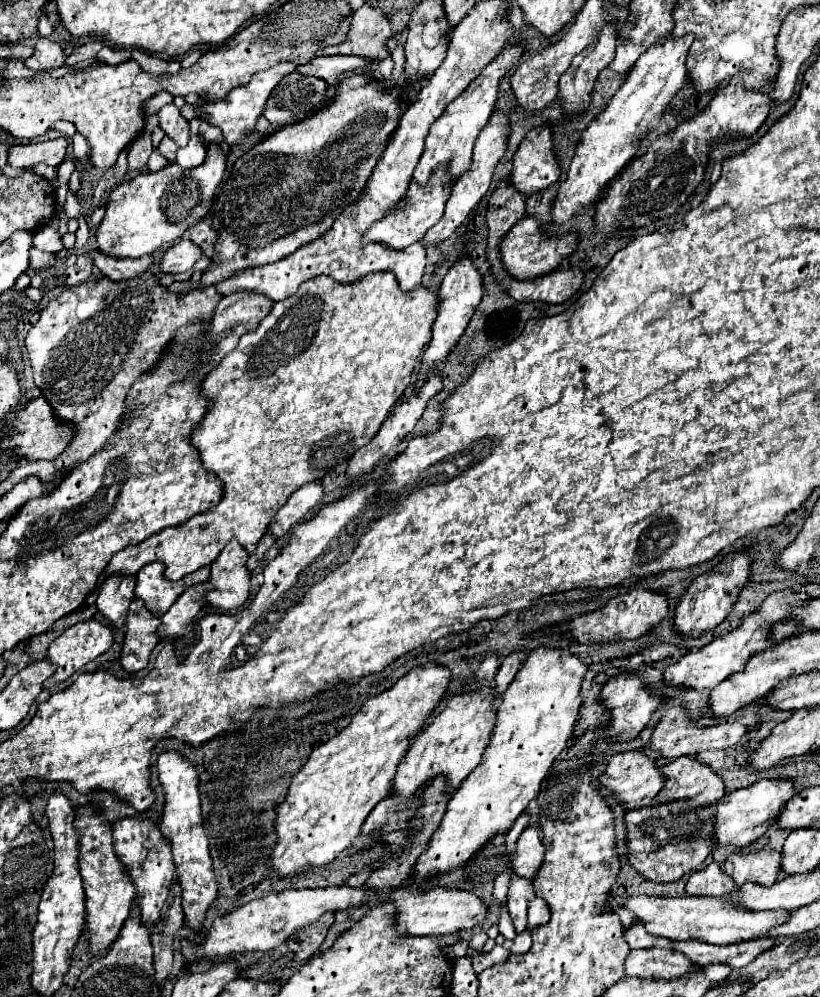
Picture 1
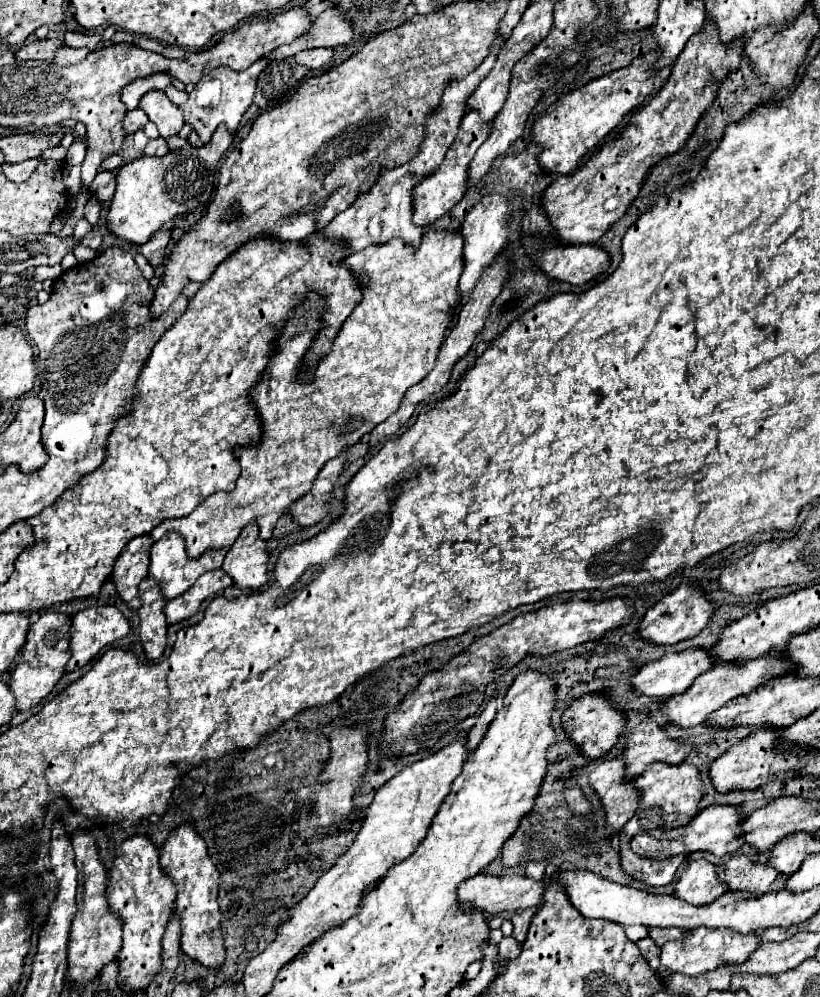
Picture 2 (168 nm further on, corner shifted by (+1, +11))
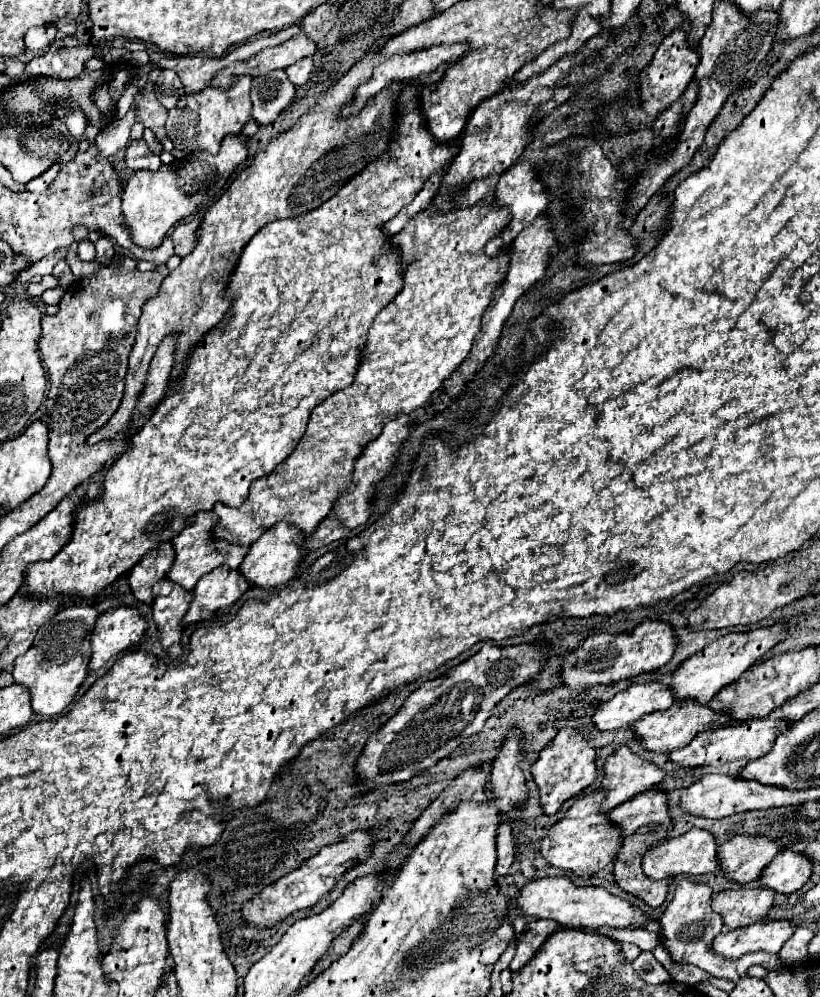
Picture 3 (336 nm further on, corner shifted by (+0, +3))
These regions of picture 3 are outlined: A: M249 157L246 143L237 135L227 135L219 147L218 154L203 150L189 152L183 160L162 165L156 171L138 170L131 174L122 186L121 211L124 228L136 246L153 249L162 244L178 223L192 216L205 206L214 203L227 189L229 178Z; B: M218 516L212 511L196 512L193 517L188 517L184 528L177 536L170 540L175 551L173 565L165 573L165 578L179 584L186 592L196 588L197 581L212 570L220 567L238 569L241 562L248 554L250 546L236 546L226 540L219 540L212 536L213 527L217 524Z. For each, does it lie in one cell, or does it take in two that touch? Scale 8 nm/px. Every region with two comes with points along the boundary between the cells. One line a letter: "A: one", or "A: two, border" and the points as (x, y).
A: one
B: one

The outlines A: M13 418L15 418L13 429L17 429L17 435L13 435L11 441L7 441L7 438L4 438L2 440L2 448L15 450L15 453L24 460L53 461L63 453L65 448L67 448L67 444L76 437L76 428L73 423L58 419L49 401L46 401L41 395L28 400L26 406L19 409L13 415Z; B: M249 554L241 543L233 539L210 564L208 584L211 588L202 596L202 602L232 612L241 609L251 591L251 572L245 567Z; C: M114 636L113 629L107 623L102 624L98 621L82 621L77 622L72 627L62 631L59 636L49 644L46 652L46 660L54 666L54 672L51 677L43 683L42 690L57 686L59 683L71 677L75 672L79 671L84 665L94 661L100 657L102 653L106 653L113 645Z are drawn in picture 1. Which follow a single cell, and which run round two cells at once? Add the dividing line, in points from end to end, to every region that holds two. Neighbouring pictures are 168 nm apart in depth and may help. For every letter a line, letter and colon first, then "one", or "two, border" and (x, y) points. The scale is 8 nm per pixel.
A: one
B: one
C: one

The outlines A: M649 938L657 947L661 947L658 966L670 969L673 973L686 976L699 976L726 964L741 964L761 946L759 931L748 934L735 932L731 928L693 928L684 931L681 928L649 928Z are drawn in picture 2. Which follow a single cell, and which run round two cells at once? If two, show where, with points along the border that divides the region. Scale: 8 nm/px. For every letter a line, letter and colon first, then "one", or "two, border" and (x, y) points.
A: two, border (684, 931), (679, 937), (668, 941), (661, 947)

